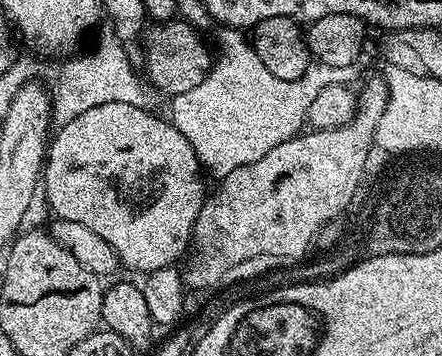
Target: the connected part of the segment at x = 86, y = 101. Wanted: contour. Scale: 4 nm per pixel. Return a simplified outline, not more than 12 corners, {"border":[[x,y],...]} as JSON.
{"border":[[113,26],[48,87],[55,128],[127,102],[132,64]]}

